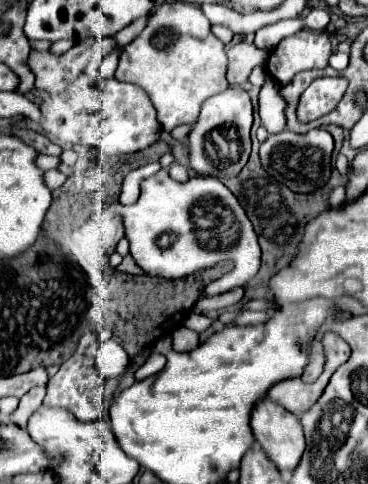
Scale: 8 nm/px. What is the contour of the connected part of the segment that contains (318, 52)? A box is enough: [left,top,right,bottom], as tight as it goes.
[265,30,331,84]

